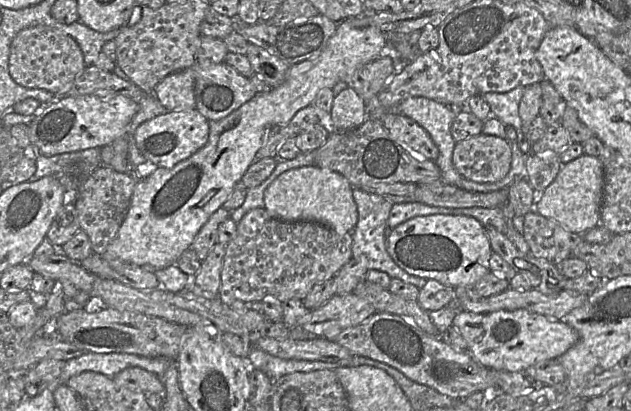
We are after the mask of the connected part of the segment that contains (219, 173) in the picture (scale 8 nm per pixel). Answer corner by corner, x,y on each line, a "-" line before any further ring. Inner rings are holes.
347,22
337,23
335,33
319,56
291,65
282,85
267,93
257,94
224,119
209,121
208,143
188,159
171,169
157,167
140,180
133,191
121,227
101,256
107,262
120,260
139,267
151,267
154,271
174,264
178,257
190,248
200,229
210,216
223,206
236,184
255,161
265,130
272,125
289,121
300,109
312,105
321,89
333,88
337,83
344,82
349,72
382,57
387,50
387,42
388,36
377,28
355,28

